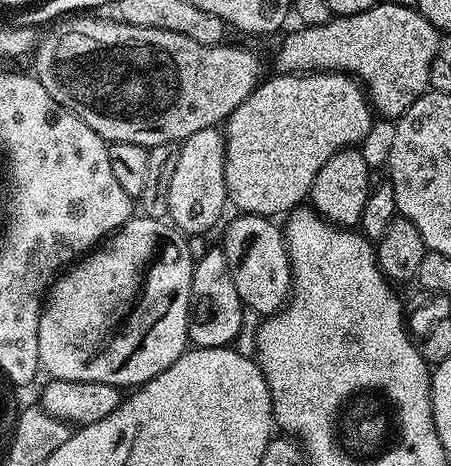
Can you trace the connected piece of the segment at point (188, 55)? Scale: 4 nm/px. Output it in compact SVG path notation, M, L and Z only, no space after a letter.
M66 16L55 21L32 53L32 73L48 88L48 96L52 96L56 104L80 116L80 120L108 144L123 142L147 148L169 142L180 144L192 136L192 132L225 123L263 77L257 56L242 46L196 44L196 40L180 36L180 32L140 28L94 17L98 16Z

